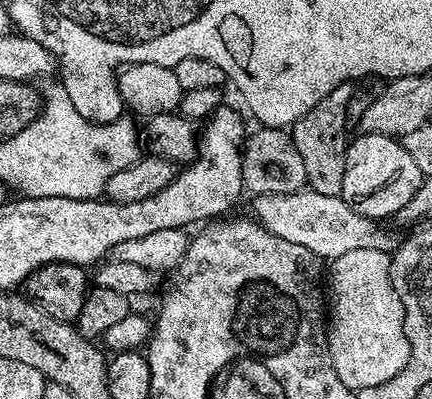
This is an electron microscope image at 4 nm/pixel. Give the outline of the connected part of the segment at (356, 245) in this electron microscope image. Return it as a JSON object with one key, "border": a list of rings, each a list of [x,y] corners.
{"border":[[[310,189],[294,191],[292,195],[256,195],[250,200],[254,218],[269,233],[305,245],[321,261],[334,261],[353,253],[353,249],[377,249],[394,252],[397,239],[376,220],[357,213],[338,195],[326,195]]]}

